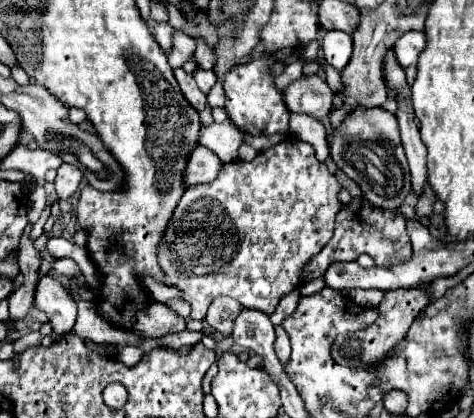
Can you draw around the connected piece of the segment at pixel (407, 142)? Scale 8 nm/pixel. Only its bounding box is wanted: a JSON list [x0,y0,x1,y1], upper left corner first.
[396,100,426,198]

